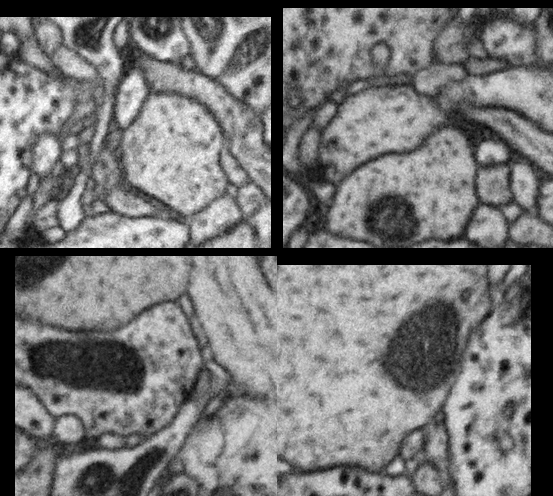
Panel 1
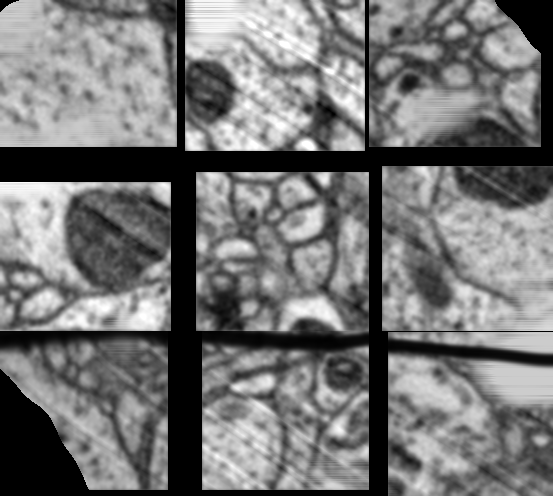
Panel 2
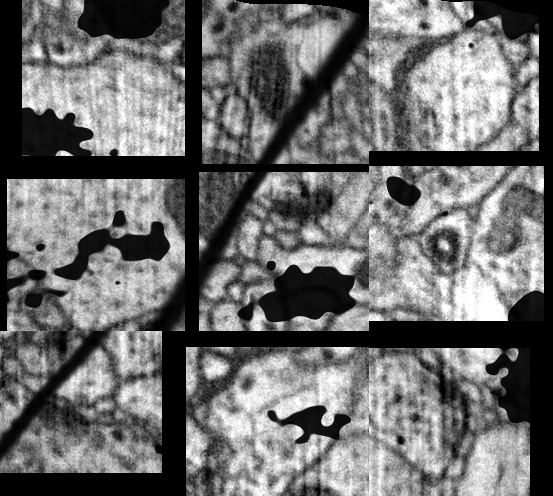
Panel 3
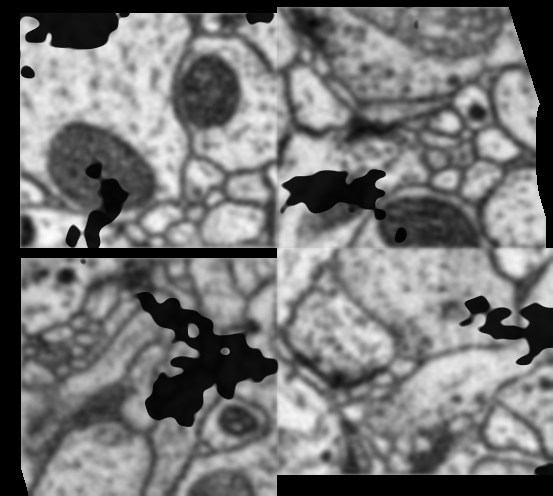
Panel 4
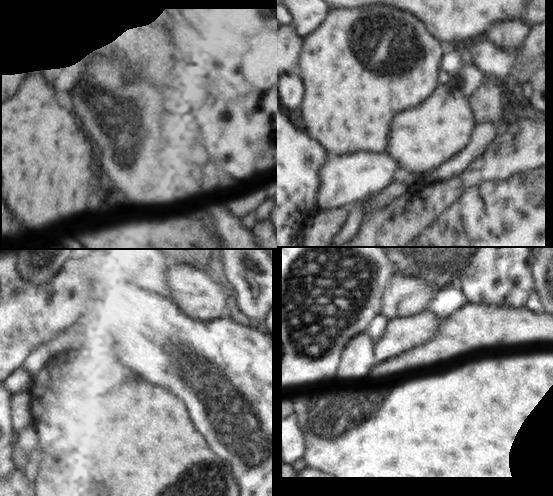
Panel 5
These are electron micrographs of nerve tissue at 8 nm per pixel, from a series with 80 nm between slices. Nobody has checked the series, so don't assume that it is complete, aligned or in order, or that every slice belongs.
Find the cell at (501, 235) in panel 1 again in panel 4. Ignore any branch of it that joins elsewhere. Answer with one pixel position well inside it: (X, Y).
(199, 174)

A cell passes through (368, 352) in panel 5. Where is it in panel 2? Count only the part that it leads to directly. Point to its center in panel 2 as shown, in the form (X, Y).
(45, 299)

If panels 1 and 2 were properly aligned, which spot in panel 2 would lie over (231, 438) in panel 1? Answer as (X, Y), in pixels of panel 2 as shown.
(430, 398)

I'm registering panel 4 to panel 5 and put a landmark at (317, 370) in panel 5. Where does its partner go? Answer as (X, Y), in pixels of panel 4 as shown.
(40, 225)

